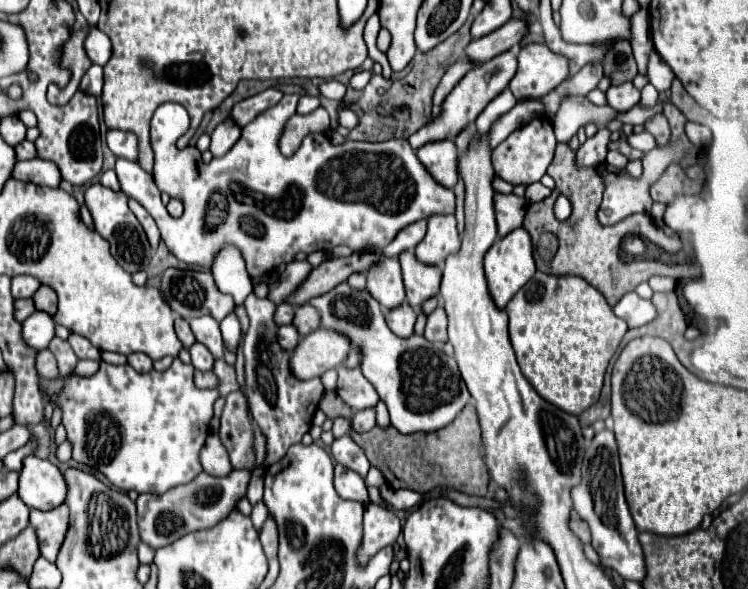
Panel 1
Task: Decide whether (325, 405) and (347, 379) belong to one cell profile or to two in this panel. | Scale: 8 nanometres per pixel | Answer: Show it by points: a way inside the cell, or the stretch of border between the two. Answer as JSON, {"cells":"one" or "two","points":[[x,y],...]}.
{"cells":"two","points":[[335,391],[335,393],[338,394],[338,396],[340,396],[340,398],[348,406],[350,406],[350,408],[354,412]]}

